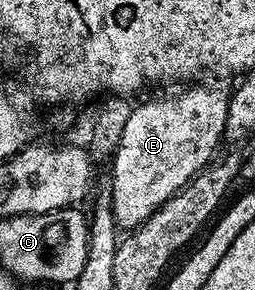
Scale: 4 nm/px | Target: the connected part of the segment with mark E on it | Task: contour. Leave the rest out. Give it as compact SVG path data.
M185 86L182 92L177 92L174 96L161 96L158 100L149 100L146 104L141 104L130 111L127 122L123 126L123 134L119 138L118 152L114 156L113 160L113 178L114 178L114 204L113 212L114 218L118 225L122 229L132 230L138 228L144 220L151 218L151 214L155 214L155 210L159 210L159 206L163 202L167 202L171 197L175 195L181 188L186 188L193 177L198 172L203 171L209 163L218 155L219 149L217 147L223 144L223 137L225 134L225 123L227 122L228 104L230 99L230 93L220 92L217 88L189 88L193 86Z

